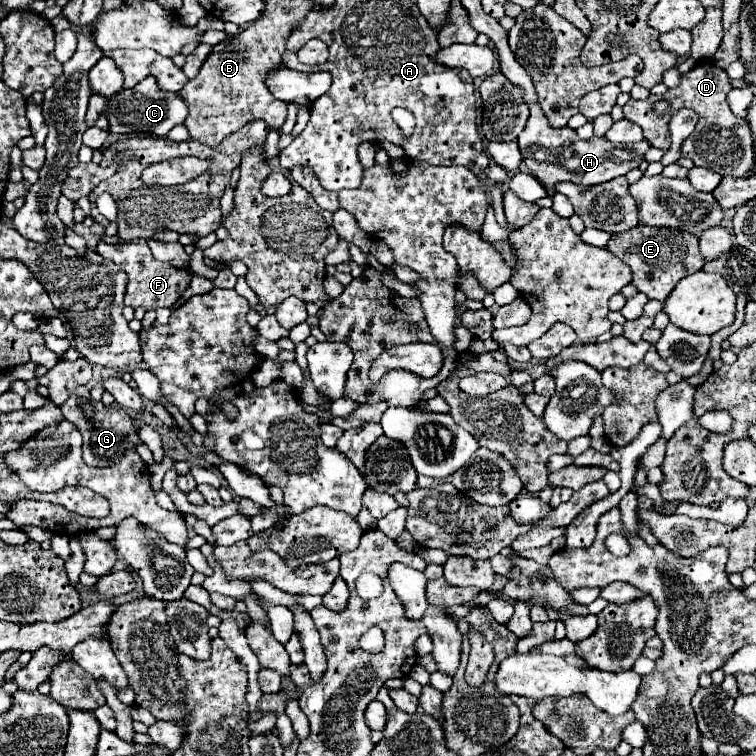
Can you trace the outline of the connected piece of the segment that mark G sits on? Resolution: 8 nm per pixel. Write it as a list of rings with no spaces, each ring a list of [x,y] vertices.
[[[77,388],[69,400],[61,406],[63,418],[67,418],[69,422],[73,422],[83,436],[83,460],[87,466],[113,466],[117,464],[127,450],[131,450],[137,442],[139,436],[135,432],[133,426],[133,418],[123,410],[119,410],[117,406],[105,406],[101,402],[93,402],[89,396],[87,388]]]

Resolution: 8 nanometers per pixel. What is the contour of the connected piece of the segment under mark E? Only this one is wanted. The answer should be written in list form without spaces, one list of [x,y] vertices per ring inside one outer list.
[[[635,226],[633,230],[627,230],[625,234],[611,236],[607,250],[615,254],[619,260],[623,260],[631,272],[635,288],[643,292],[651,300],[665,302],[665,298],[671,294],[671,290],[677,286],[677,282],[703,268],[703,258],[699,254],[697,238],[689,232],[673,230],[673,228],[649,228],[649,226]]]

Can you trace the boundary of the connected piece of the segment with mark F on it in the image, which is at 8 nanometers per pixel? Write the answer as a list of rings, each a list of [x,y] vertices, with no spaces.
[[[99,242],[95,250],[103,258],[115,262],[115,264],[127,272],[129,282],[127,282],[127,292],[125,292],[125,306],[131,306],[131,308],[145,308],[145,310],[155,310],[159,306],[167,306],[169,308],[169,306],[175,304],[175,300],[183,294],[183,290],[191,282],[189,272],[155,260],[147,244],[129,242],[113,246],[113,244]]]

